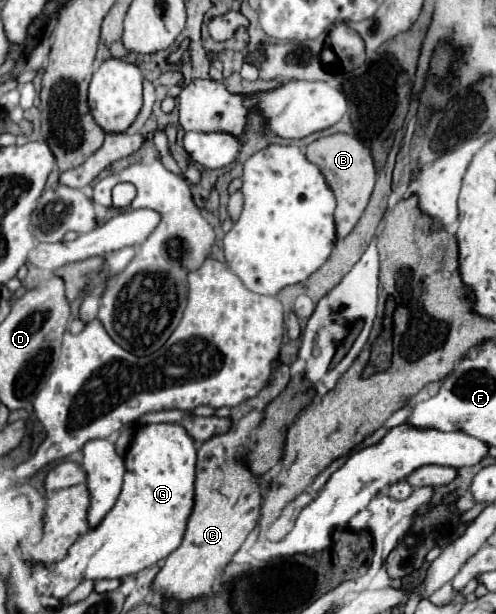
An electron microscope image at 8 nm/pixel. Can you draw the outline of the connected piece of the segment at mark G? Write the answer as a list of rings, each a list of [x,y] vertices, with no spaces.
[[[148,424],[148,426],[140,426],[138,432],[134,434],[134,440],[130,444],[130,450],[126,452],[124,456],[124,462],[126,462],[126,472],[124,472],[124,486],[122,486],[122,492],[114,504],[114,508],[102,518],[102,522],[96,526],[96,528],[90,528],[86,534],[82,534],[68,550],[68,554],[54,562],[54,564],[44,564],[44,562],[38,562],[38,574],[40,578],[36,580],[38,588],[54,598],[64,598],[68,596],[82,580],[102,580],[102,578],[126,578],[126,576],[132,576],[136,572],[140,572],[142,568],[148,568],[148,566],[154,566],[158,560],[164,560],[168,554],[172,554],[180,542],[182,542],[182,534],[186,530],[186,518],[190,516],[190,506],[194,506],[194,470],[196,470],[196,446],[194,446],[194,440],[188,436],[188,432],[178,426],[178,424]]]

